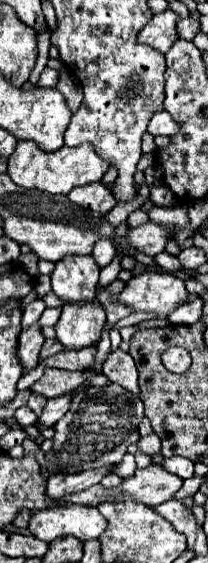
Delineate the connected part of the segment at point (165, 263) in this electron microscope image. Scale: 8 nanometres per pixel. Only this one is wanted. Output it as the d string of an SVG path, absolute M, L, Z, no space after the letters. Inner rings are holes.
M166 251L154 257L159 268L167 272L177 272L180 270L180 263L176 256L168 254Z

